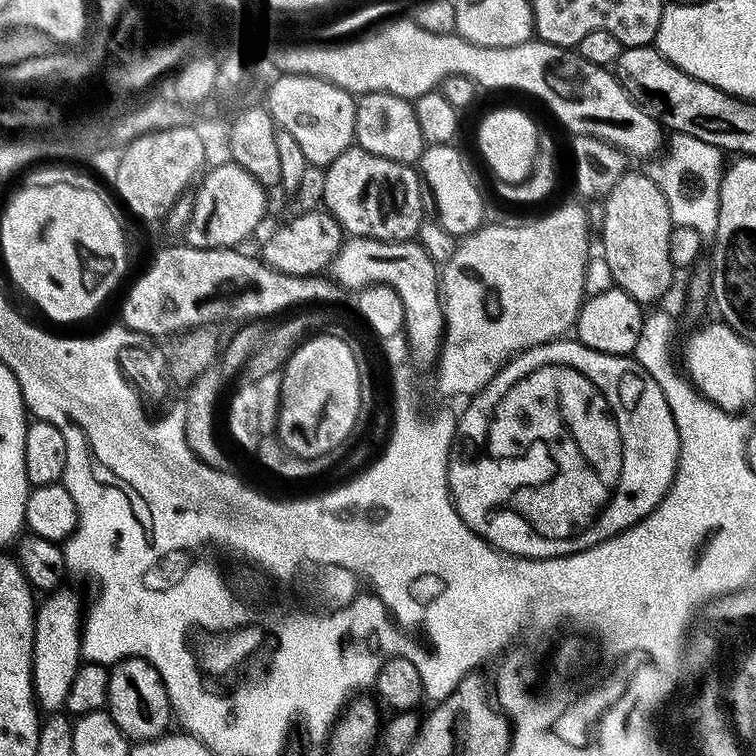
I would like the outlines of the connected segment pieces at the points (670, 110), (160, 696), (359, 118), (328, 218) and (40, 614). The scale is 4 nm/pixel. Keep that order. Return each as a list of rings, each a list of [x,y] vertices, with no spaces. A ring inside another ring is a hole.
[[[634,46],[624,48],[618,61],[618,79],[630,98],[642,110],[654,117],[660,127],[669,133],[690,135],[702,142],[719,148],[729,154],[744,140],[748,124],[742,117],[747,114],[749,105],[736,99],[730,93],[716,89],[710,82],[691,77],[669,62],[655,46]],[[737,112],[740,116],[732,116]]]
[[[125,656],[108,668],[108,703],[106,711],[129,741],[153,740],[165,735],[173,723],[172,703],[158,670],[142,656]]]
[[[361,92],[355,97],[354,110],[355,143],[378,158],[390,158],[394,162],[415,165],[426,147],[418,118],[414,114],[414,103],[400,96],[385,92]]]
[[[327,210],[300,212],[289,224],[284,224],[269,234],[268,241],[261,246],[258,256],[282,274],[315,276],[323,273],[331,265],[345,239],[344,229]]]
[[[68,586],[45,595],[36,610],[34,626],[34,650],[32,651],[32,685],[37,705],[45,713],[61,711],[66,702],[66,694],[70,690],[70,682],[74,682],[74,674],[78,674],[82,663],[80,654],[80,637],[82,635],[82,608],[80,600],[68,589]]]

